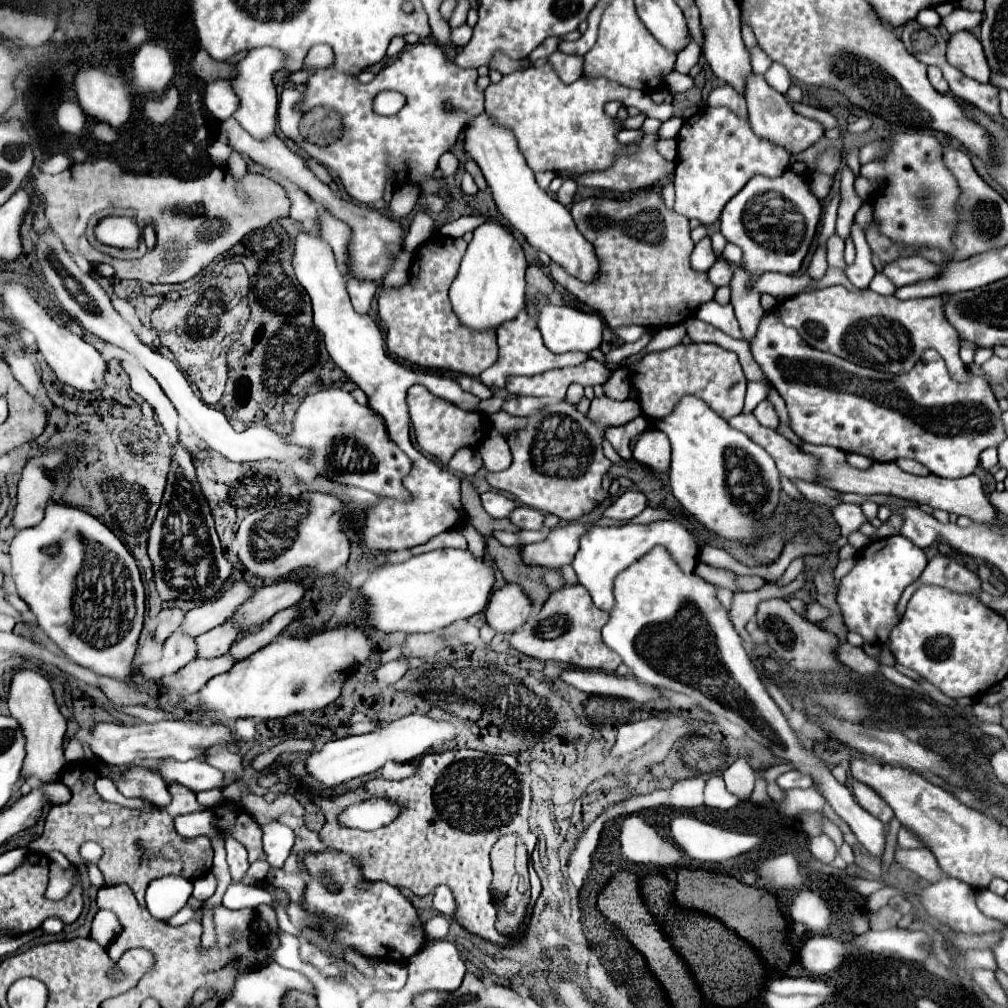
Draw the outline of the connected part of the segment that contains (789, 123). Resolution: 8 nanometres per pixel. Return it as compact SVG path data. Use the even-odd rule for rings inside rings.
M751 73L745 79L745 101L747 101L747 109L749 109L749 123L753 127L753 131L773 143L781 143L785 149L789 149L793 155L803 153L805 149L809 149L811 145L815 145L823 133L825 127L809 117L803 117L799 113L795 113L787 101L783 99L781 93L777 93L773 87L769 87L769 83L765 81L763 75Z

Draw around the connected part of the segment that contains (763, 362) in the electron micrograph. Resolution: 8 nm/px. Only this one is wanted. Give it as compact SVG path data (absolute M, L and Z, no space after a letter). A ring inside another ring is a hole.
M767 311L751 341L753 359L759 363L767 381L779 391L787 403L789 427L793 433L813 445L831 445L845 453L859 453L873 461L897 461L899 457L911 457L923 463L933 475L957 479L971 475L979 465L979 455L987 447L999 447L1005 441L1005 427L1001 421L999 403L989 389L989 383L967 369L969 381L959 383L949 375L945 361L937 351L927 349L907 373L883 373L877 369L853 365L831 353L809 347L797 331L785 327L775 311Z

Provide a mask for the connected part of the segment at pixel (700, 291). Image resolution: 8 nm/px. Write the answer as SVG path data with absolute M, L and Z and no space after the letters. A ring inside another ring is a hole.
M635 193L635 199L585 199L573 205L573 221L577 229L595 247L601 259L601 277L595 283L581 283L577 279L553 277L569 293L587 303L593 311L601 313L611 329L623 325L677 325L695 315L697 305L707 303L715 295L715 287L709 283L707 273L697 273L689 265L693 241L689 237L689 219L667 211L663 199L655 193Z

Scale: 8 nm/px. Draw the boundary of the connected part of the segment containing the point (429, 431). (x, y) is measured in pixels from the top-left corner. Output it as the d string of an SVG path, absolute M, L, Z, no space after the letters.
M411 385L407 391L407 405L409 405L409 413L411 413L411 423L415 429L415 437L419 447L433 455L439 463L447 465L449 459L453 457L453 453L461 447L477 447L483 437L487 435L487 421L481 413L473 413L473 411L463 411L459 407L455 407L453 403L435 397L431 391L427 391L423 385Z

